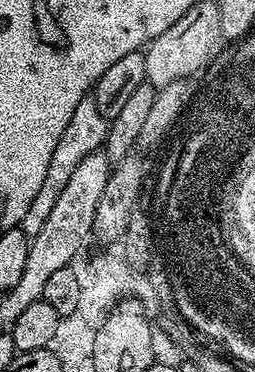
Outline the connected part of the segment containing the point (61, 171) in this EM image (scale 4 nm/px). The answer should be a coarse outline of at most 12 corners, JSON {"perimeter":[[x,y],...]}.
{"perimeter":[[91,97],[78,103],[20,228],[36,237],[86,156],[108,137]]}

